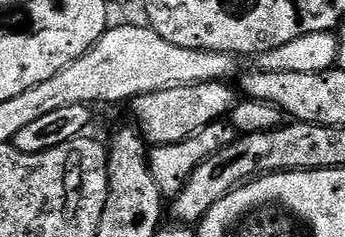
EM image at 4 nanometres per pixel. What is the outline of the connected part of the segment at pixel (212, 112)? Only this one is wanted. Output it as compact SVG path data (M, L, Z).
M208 81L194 85L176 85L154 93L141 93L131 102L133 117L137 120L134 121L136 128L140 129L150 146L179 143L203 131L203 127L213 125L232 114L239 102L239 93L231 86L232 84L223 81Z

